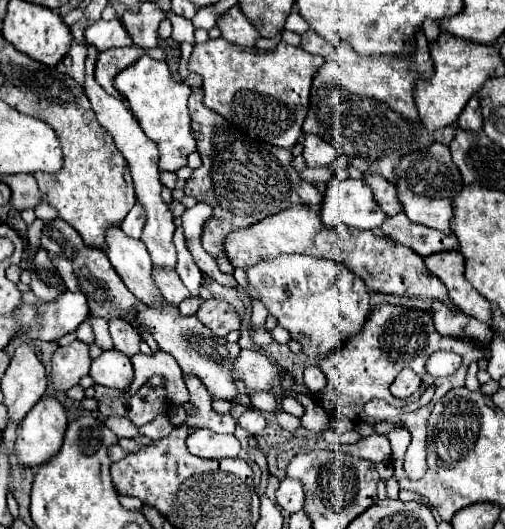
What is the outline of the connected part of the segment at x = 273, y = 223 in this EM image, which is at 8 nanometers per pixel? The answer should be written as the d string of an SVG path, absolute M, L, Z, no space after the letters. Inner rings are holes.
M291 205L287 211L279 211L253 223L251 227L239 227L223 241L225 255L233 263L233 267L251 267L263 259L273 259L283 253L305 253L313 257L331 259L349 267L355 275L359 275L371 291L409 295L409 297L429 297L439 299L443 303L451 303L447 289L435 275L425 269L423 257L415 255L415 251L397 245L393 239L387 239L381 229L377 231L355 231L349 229L347 239L341 239L337 229L327 229L321 225L319 211L307 205Z

